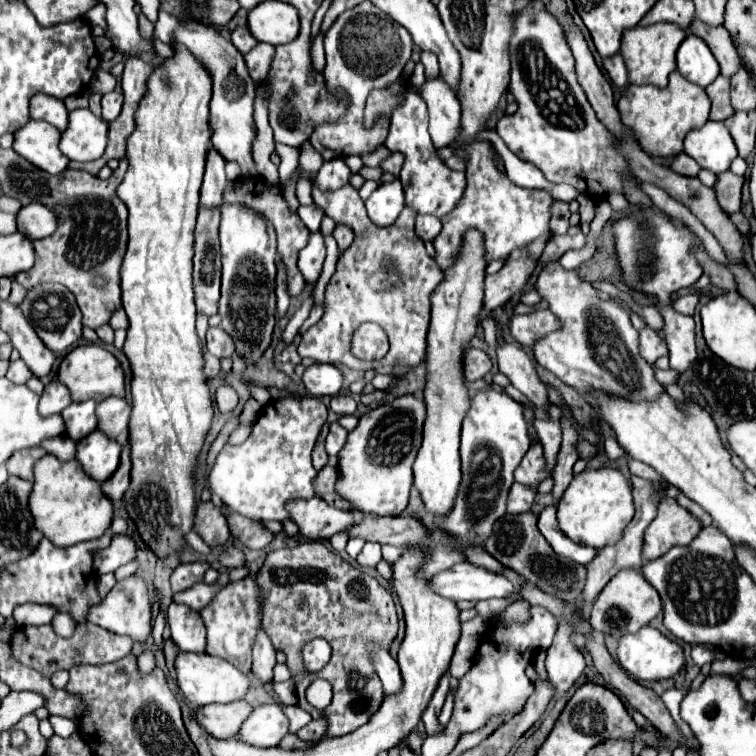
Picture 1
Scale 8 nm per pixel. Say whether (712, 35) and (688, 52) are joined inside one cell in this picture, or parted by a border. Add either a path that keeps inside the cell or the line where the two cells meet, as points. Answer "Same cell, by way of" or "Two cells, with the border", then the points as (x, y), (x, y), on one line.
Two cells, with the border (687, 33), (699, 36), (708, 44), (720, 65), (720, 75)

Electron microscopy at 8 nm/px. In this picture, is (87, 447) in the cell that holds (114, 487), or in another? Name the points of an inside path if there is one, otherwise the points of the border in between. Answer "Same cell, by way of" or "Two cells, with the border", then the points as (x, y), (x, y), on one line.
Two cells, with the border (102, 483), (104, 482), (104, 480), (110, 478), (110, 476), (112, 476), (112, 474), (114, 474), (114, 472), (118, 469), (121, 451), (123, 447)

